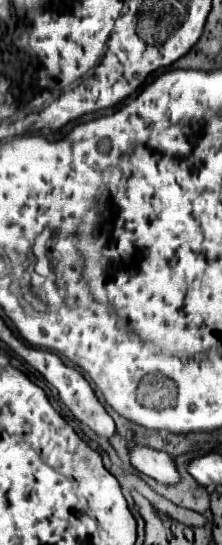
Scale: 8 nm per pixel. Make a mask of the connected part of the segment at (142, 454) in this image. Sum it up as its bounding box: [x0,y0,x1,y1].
[128,444,180,484]

